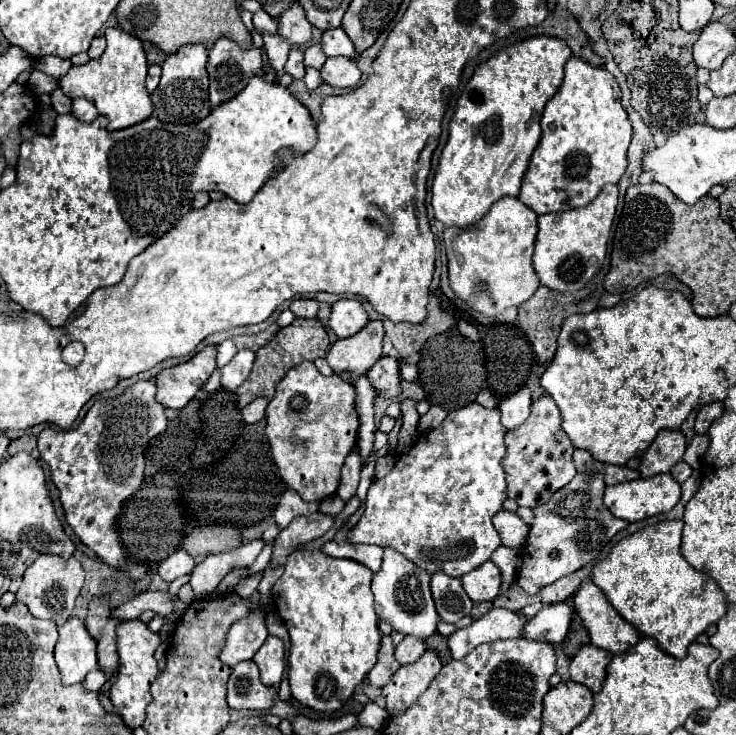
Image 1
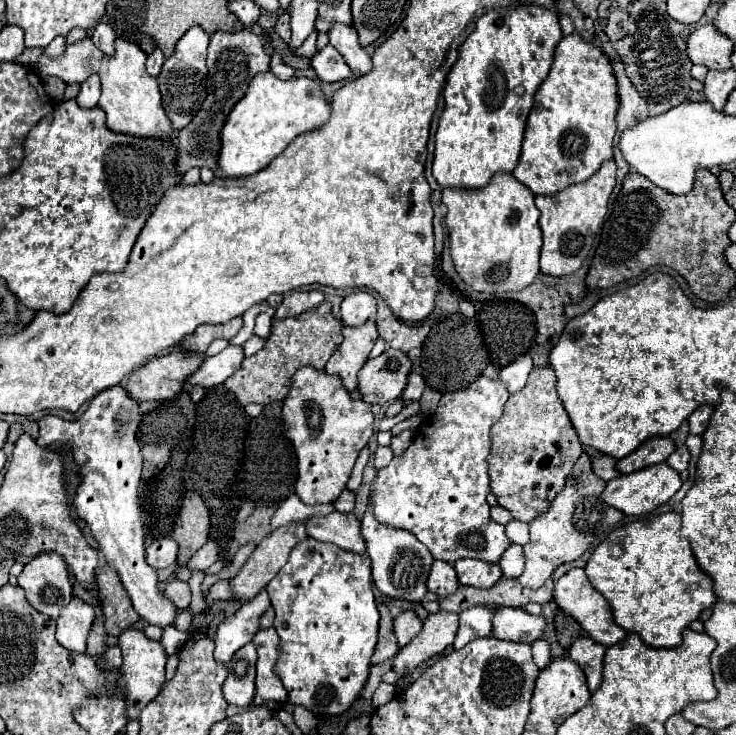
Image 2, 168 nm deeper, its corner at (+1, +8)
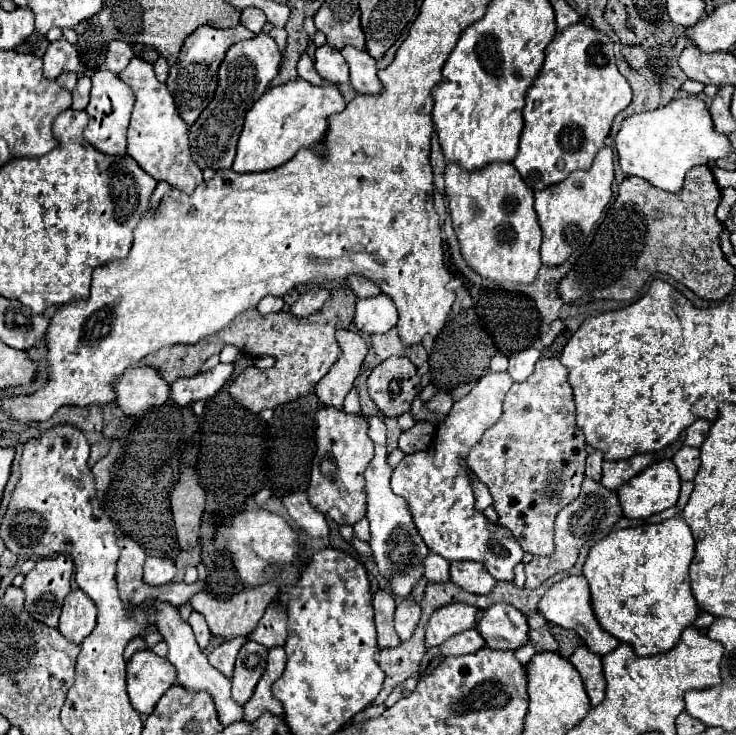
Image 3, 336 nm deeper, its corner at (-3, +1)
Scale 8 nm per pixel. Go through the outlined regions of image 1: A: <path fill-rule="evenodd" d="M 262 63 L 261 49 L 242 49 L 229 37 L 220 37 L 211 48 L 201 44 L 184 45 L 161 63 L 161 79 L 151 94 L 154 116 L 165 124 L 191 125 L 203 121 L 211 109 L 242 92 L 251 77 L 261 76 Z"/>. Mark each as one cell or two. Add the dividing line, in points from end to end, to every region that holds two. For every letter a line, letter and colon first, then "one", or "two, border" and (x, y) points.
A: two, border (209, 48), (205, 69), (208, 75), (207, 92), (211, 108)

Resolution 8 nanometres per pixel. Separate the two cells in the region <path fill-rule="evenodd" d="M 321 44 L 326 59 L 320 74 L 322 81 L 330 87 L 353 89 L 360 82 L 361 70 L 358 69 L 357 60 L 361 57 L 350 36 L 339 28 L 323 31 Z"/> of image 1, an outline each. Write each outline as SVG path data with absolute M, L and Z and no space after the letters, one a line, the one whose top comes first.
M342 26L339 28L328 29L323 31L323 33L321 44L325 56L328 58L342 56L348 58L348 60L359 60L361 55L356 52L350 36L345 33Z
M339 56L326 59L319 71L326 85L348 90L355 88L360 82L361 70L358 68L357 61Z

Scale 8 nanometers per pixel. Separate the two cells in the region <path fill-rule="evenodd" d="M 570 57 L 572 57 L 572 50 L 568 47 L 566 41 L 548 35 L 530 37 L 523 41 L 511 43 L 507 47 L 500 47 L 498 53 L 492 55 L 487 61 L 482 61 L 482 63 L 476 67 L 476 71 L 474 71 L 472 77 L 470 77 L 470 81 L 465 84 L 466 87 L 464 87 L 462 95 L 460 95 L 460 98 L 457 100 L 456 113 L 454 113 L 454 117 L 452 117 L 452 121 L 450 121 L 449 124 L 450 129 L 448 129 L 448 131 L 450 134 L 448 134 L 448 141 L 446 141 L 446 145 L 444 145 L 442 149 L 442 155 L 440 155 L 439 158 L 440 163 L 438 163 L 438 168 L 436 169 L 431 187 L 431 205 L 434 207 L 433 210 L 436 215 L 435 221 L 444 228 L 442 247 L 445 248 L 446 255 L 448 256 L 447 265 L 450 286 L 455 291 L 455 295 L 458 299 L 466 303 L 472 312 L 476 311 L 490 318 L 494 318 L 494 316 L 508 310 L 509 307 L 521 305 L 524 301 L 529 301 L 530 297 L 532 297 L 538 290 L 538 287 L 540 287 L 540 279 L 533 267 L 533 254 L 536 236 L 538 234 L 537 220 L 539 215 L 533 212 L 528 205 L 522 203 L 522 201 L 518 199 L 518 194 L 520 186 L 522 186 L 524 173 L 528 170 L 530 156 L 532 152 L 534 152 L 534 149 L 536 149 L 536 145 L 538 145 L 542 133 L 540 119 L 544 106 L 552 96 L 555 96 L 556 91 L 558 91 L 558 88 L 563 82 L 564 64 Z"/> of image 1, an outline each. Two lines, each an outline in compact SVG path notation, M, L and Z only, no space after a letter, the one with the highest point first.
M540 35L500 47L498 53L476 67L457 100L456 113L449 124L448 141L442 149L431 187L435 221L444 229L477 223L501 197L518 197L530 156L542 133L540 119L544 106L563 82L564 64L570 57L572 50L564 39Z
M504 196L494 202L488 213L477 223L463 228L451 226L444 229L442 247L448 256L449 283L455 295L468 305L470 311L494 318L509 307L529 301L538 290L541 282L533 267L538 217L539 215L518 197Z

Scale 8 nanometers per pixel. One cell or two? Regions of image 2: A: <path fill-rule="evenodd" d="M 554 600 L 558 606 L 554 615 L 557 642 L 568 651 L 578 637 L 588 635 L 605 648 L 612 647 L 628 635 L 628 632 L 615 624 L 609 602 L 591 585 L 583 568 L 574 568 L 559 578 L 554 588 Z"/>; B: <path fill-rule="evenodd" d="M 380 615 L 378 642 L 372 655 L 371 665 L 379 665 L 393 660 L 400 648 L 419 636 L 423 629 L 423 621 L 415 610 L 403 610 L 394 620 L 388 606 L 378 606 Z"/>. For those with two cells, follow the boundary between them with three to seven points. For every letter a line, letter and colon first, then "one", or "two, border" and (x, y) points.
A: two, border (558, 608), (571, 615), (585, 634)
B: two, border (394, 620), (393, 633), (399, 648)

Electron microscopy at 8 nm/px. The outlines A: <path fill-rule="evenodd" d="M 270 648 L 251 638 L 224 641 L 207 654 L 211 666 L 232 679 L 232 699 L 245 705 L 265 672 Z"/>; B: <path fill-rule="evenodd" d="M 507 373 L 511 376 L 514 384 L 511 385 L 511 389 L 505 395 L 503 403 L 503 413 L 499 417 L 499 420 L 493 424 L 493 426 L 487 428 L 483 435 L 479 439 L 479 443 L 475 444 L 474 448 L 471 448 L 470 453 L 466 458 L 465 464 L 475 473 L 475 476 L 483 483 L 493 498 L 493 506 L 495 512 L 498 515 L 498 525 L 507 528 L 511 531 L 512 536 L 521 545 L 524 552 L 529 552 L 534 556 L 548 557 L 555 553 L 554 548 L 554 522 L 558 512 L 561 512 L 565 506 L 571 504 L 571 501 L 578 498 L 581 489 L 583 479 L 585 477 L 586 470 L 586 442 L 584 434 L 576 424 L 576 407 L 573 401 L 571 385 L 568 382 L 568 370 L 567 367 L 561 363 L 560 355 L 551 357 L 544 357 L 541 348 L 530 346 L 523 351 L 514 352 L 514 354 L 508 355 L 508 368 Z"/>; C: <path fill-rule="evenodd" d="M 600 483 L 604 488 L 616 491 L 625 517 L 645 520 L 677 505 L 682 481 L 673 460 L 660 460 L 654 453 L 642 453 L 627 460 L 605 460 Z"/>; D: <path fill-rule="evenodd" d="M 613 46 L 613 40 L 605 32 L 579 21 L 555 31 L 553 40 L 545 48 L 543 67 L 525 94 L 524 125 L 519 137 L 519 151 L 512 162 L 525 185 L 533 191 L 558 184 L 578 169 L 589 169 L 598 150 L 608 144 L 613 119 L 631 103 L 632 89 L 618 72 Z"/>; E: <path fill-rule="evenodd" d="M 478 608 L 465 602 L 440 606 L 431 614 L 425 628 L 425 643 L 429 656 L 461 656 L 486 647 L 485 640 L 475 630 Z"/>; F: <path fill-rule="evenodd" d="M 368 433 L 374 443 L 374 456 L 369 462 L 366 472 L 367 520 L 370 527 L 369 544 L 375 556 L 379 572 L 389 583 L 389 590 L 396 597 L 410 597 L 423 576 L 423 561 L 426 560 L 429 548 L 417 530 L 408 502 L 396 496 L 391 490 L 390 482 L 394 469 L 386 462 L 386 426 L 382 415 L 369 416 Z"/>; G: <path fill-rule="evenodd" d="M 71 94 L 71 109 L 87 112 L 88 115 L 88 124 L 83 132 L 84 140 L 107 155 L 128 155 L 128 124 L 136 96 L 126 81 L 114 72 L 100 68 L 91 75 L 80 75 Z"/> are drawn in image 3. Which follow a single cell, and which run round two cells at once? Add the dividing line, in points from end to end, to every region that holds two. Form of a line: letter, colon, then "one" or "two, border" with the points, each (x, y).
A: two, border (247, 638), (238, 650), (233, 664), (232, 678)
B: two, border (542, 355), (535, 362), (530, 374), (523, 381), (514, 383)
C: two, border (657, 460), (636, 475), (615, 490)
D: one
E: two, border (473, 628), (470, 627), (455, 633), (438, 646), (429, 649)
F: one
G: two, border (91, 75), (91, 89), (88, 104), (84, 111)

